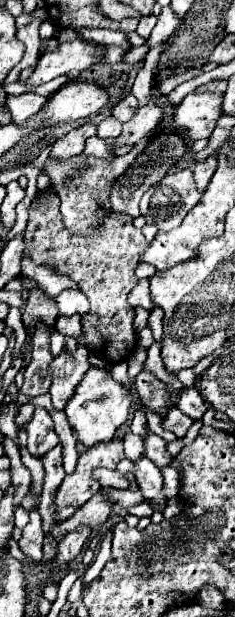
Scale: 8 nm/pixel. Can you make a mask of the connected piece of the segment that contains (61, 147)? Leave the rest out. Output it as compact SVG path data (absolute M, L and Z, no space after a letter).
M84 124L72 132L68 132L66 136L58 138L54 142L54 148L50 152L50 158L54 160L66 160L66 158L72 158L72 156L78 156L82 154L84 150L84 142L96 134L96 126L90 126L90 124Z

